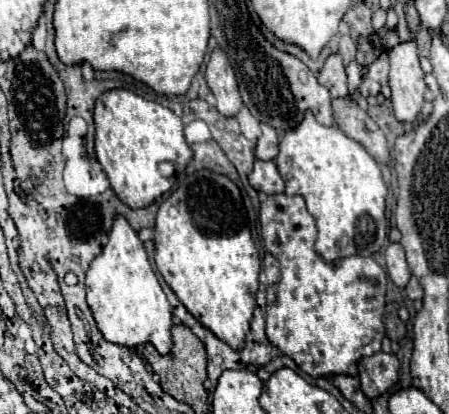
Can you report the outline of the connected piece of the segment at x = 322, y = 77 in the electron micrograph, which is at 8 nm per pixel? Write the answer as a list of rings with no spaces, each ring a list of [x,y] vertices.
[[[333,54],[327,58],[327,62],[317,78],[319,78],[319,84],[327,86],[327,90],[331,92],[333,98],[347,96],[347,76],[345,76],[345,66],[343,66],[339,54]]]

